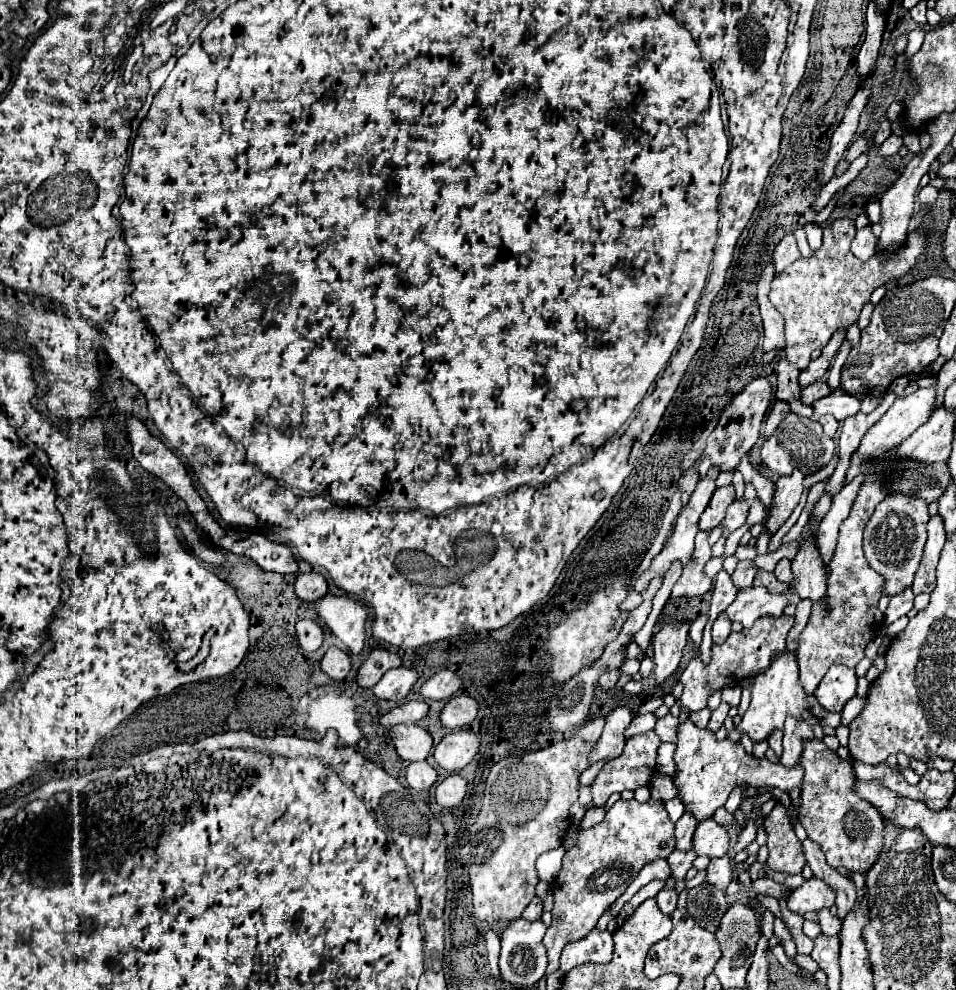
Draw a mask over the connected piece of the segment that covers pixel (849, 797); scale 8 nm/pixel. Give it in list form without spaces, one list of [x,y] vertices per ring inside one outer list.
[[[821,740],[805,742],[805,750],[799,766],[805,768],[805,784],[801,788],[801,808],[799,820],[807,830],[809,838],[817,842],[831,868],[847,868],[851,872],[865,874],[875,864],[883,848],[885,822],[869,802],[859,800],[853,790],[853,766],[843,762],[831,752]]]

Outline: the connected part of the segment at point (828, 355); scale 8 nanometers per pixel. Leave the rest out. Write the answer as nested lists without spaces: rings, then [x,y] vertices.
[[[839,328],[839,332],[833,334],[831,342],[823,348],[821,356],[819,356],[817,360],[809,362],[809,366],[807,366],[807,368],[801,372],[801,376],[799,376],[799,384],[801,384],[801,388],[805,388],[805,386],[809,386],[809,384],[813,384],[813,382],[817,382],[817,380],[821,380],[821,378],[825,376],[825,372],[827,372],[829,366],[831,366],[833,356],[837,354],[841,342],[845,340],[845,334],[847,334],[847,328]]]

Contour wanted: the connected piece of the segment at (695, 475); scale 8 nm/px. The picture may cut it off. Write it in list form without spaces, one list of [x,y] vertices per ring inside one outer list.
[[[689,468],[687,474],[679,480],[681,494],[683,494],[683,504],[689,502],[689,498],[691,498],[691,494],[693,494],[693,490],[695,490],[695,486],[697,486],[699,480],[701,480],[701,478],[699,478],[699,470],[697,470],[697,468]]]

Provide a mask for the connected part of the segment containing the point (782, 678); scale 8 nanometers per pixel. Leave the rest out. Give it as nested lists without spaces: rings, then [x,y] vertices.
[[[793,652],[777,654],[771,666],[751,680],[751,694],[753,694],[751,706],[747,708],[741,722],[737,724],[737,730],[747,734],[753,740],[753,744],[767,740],[773,730],[783,730],[783,724],[789,716],[797,720],[805,720],[811,726],[825,725],[823,718],[828,711],[819,705],[813,694],[807,694],[803,686],[799,684],[799,668],[797,668],[797,660]]]

